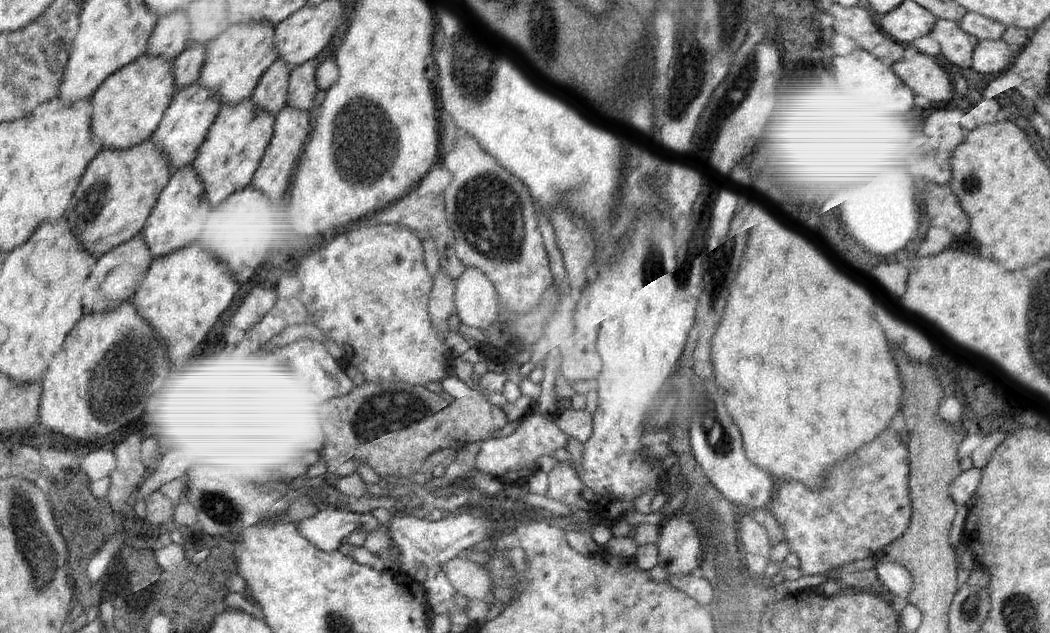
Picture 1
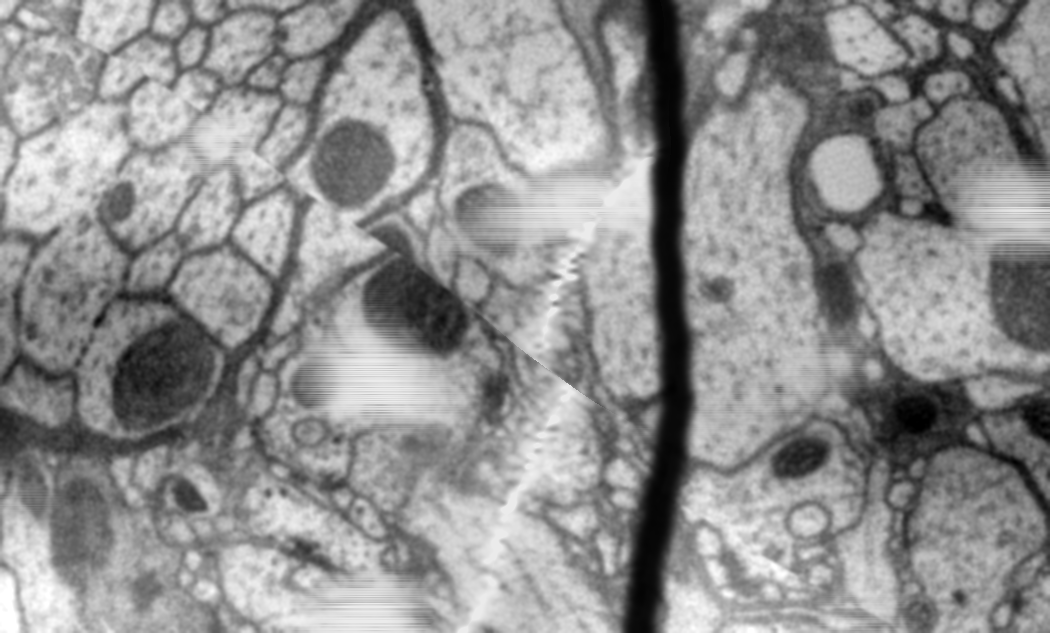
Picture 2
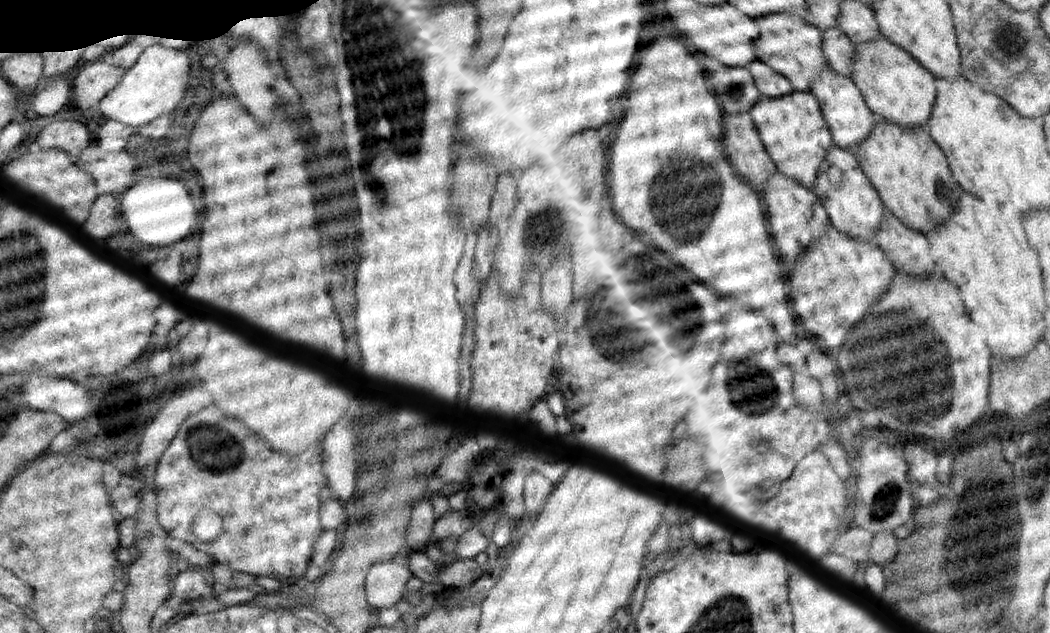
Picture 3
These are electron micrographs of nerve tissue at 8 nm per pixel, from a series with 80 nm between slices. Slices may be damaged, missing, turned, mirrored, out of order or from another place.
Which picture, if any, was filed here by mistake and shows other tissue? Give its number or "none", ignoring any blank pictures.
none

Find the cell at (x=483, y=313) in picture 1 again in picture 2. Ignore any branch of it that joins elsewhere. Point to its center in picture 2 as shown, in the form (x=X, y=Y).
(x=472, y=282)

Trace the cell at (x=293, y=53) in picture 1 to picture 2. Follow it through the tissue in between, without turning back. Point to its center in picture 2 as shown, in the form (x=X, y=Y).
(x=306, y=32)

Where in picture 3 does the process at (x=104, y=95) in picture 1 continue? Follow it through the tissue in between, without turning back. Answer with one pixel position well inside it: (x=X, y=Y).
(x=892, y=85)

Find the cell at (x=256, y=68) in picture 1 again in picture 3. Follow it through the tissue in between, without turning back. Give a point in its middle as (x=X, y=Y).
(x=790, y=47)

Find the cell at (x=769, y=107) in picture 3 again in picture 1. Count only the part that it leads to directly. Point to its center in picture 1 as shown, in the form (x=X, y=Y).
(x=234, y=150)

